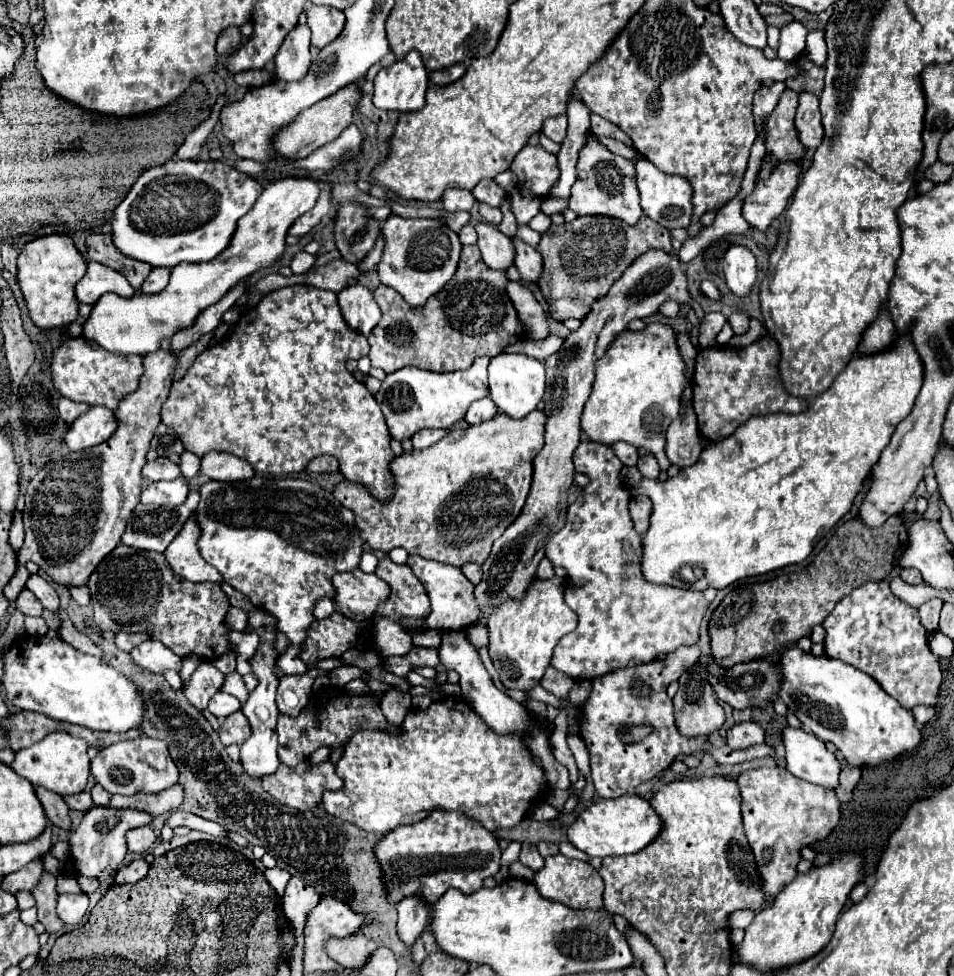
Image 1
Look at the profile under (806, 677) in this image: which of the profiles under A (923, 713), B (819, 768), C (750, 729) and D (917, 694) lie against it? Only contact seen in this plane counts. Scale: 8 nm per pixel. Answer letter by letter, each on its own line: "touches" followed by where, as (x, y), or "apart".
A: touches (914, 719)
B: touches (812, 733)
C: apart
D: touches (871, 678)

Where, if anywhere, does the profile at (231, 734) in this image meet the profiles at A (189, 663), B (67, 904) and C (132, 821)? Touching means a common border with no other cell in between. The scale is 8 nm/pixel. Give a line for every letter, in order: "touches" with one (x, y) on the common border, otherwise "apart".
A: apart
B: apart
C: apart

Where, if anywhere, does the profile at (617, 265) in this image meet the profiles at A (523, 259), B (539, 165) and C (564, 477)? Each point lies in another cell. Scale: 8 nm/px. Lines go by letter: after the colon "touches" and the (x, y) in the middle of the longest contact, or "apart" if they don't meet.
A: touches (542, 263)
B: apart
C: touches (612, 284)

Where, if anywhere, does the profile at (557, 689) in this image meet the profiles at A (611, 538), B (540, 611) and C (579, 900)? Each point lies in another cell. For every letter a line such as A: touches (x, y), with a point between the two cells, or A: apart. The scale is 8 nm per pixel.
A: touches (562, 672)
B: touches (543, 674)
C: apart

